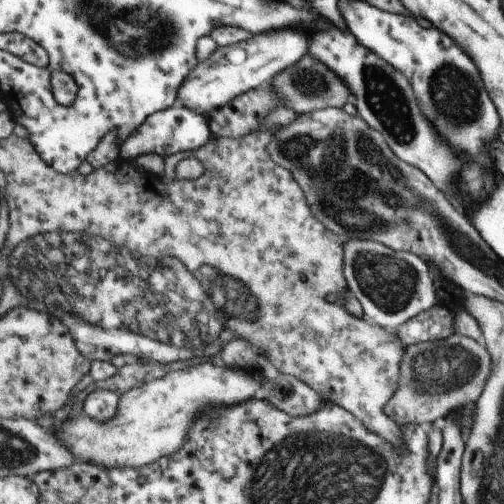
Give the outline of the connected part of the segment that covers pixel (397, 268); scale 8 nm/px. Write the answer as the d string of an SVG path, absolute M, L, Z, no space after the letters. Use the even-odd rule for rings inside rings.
M365 239L348 240L344 247L348 290L361 305L364 318L371 324L393 331L438 302L426 262L413 253L394 251L381 243Z

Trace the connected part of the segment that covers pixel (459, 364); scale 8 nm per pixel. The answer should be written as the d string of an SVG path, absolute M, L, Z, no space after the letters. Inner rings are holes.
M453 333L438 341L423 341L404 348L400 360L397 392L383 411L399 427L406 424L427 427L451 410L473 403L480 397L490 373L490 356L483 344Z

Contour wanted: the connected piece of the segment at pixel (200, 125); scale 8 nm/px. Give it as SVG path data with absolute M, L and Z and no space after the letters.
M177 99L176 103L164 111L152 114L137 131L133 131L119 150L119 156L135 159L141 154L153 152L161 157L168 157L177 153L193 152L205 146L212 138L213 132L206 116L187 108Z

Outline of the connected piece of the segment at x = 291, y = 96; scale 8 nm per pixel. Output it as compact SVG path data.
M309 54L297 64L277 74L271 86L276 96L280 97L286 107L291 108L297 115L327 107L343 108L347 102L351 101L350 90L341 82L341 77L338 77L324 62Z

